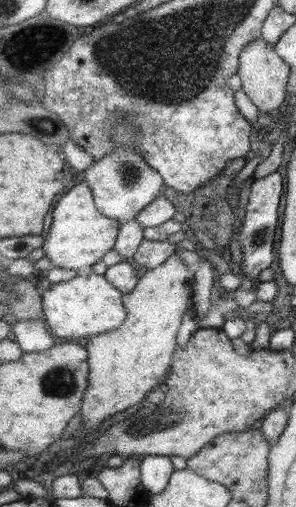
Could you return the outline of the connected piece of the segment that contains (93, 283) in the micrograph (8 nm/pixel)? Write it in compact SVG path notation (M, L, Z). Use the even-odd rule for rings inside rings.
M91 271L79 273L67 282L50 284L41 296L44 323L57 340L91 338L117 329L126 319L122 294L109 280Z

